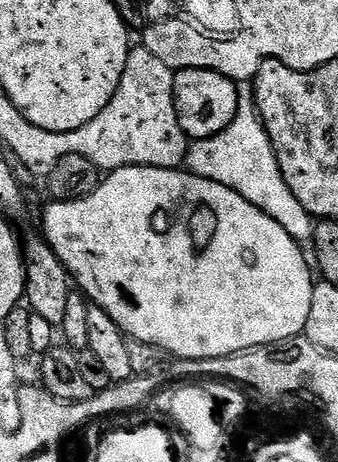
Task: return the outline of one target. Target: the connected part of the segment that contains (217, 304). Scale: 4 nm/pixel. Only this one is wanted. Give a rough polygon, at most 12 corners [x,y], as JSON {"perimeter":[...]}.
{"perimeter":[[123,167],[44,211],[129,340],[304,335],[314,271],[250,201]]}

